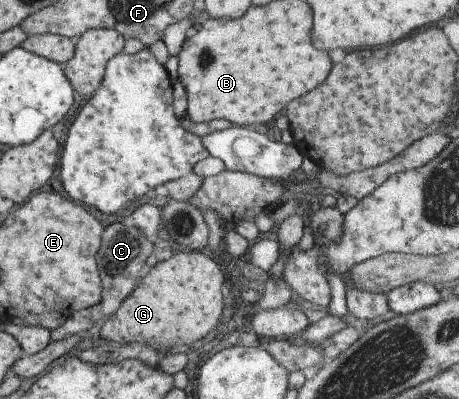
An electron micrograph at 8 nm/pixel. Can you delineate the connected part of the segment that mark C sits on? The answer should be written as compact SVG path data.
M129 221L122 224L110 224L103 228L101 232L100 246L98 247L95 261L101 280L100 300L92 306L82 310L65 315L65 320L53 331L50 331L52 340L63 339L72 335L81 336L86 330L90 330L96 320L102 320L104 316L111 315L120 303L130 294L136 278L142 276L149 269L145 265L145 260L152 252L152 241L147 239L134 225Z

